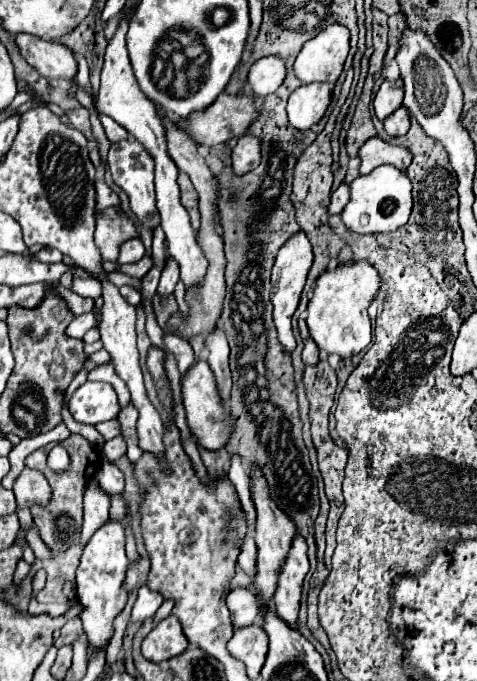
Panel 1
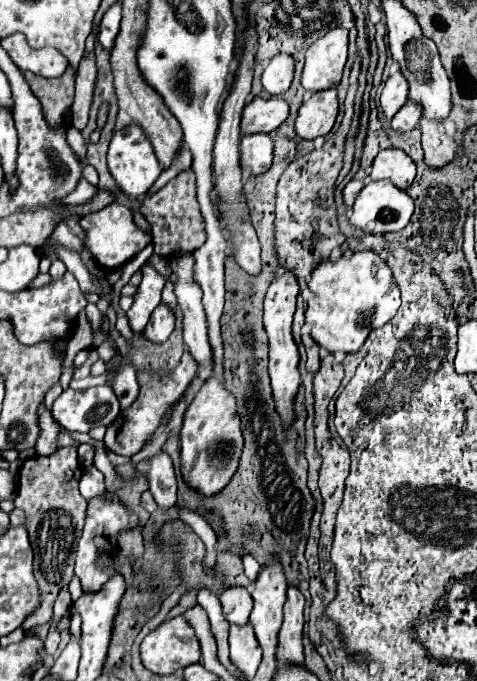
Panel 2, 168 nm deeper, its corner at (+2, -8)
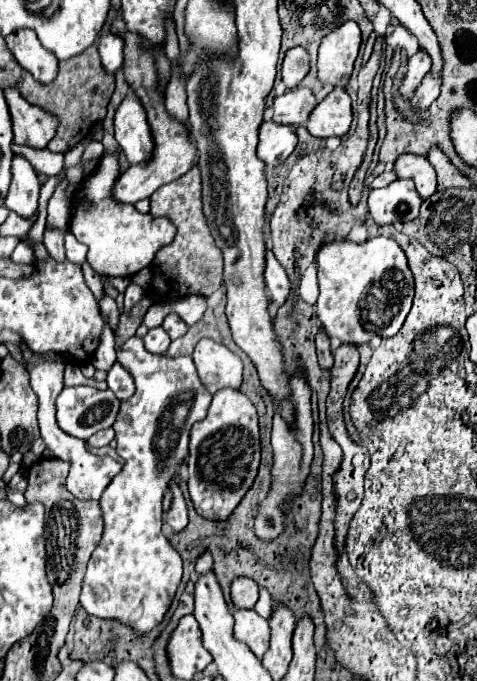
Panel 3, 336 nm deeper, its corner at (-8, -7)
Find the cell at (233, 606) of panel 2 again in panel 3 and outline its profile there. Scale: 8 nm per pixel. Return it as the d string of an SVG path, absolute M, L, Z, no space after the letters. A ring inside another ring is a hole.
M238 577L232 583L232 603L238 609L252 609L258 601L258 585L248 577Z

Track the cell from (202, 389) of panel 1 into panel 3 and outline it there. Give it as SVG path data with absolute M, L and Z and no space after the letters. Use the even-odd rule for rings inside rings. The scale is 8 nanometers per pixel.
M220 389L208 409L204 421L194 423L190 431L188 453L188 489L198 515L206 519L226 519L236 503L250 489L260 463L258 417L252 401L238 389Z

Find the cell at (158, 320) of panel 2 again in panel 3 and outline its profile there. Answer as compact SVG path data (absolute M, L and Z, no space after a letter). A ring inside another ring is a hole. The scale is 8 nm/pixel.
M154 327L144 335L144 345L148 351L152 351L156 355L164 355L170 345L170 335L162 327Z

